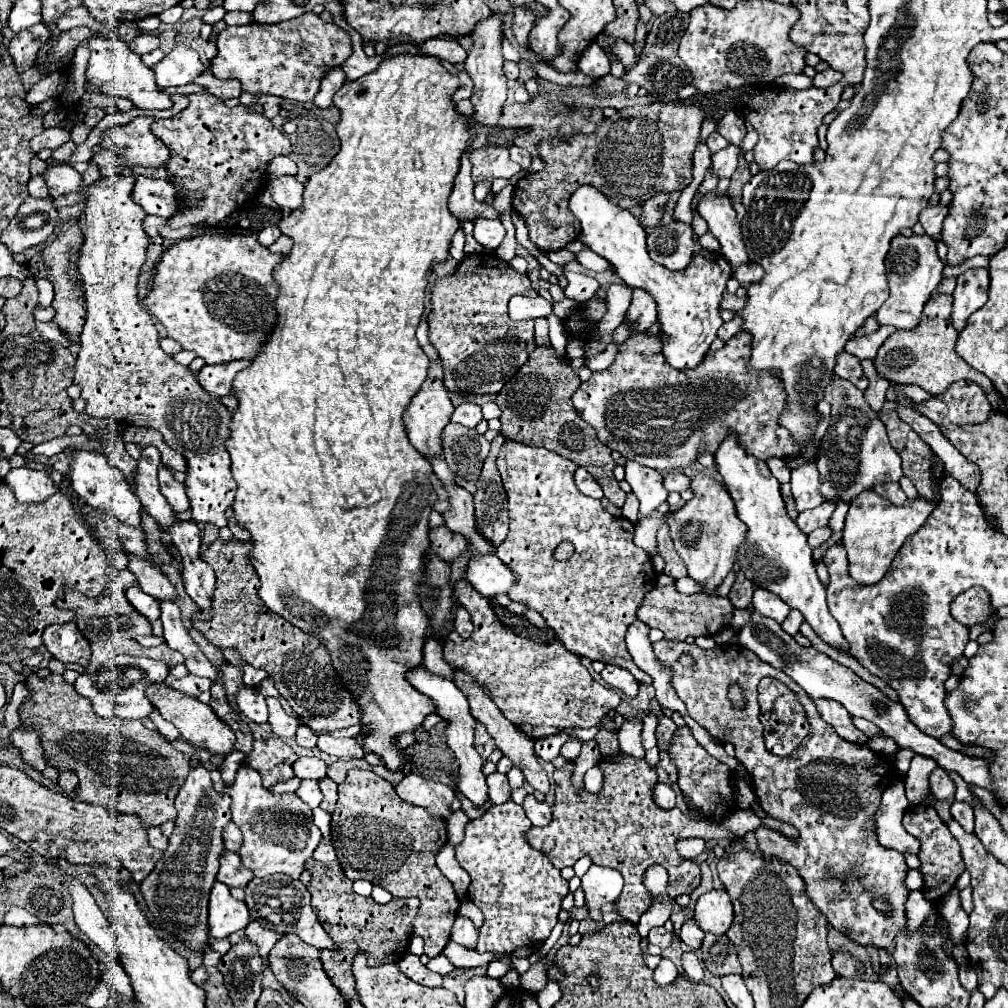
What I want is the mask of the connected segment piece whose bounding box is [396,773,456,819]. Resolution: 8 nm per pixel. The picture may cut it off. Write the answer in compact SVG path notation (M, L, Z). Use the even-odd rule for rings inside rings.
M408 773L396 785L396 793L400 799L412 805L424 807L430 815L440 817L440 819L448 819L452 815L450 803L456 799L452 787L444 783L436 783L436 781L426 781L414 773Z

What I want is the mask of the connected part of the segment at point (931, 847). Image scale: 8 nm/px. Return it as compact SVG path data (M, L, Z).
M908 807L906 815L904 815L904 829L910 835L918 837L922 843L918 857L922 861L920 871L924 875L924 893L930 901L938 903L942 899L942 895L946 895L954 887L956 879L964 871L964 859L960 855L960 845L950 835L946 823L938 817L936 809L932 809L932 807Z

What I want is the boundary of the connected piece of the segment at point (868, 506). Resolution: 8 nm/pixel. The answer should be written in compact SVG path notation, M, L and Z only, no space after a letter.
M862 491L862 495L858 495L854 503L850 503L850 511L846 515L840 541L848 553L850 577L860 585L878 583L888 571L896 551L910 535L914 535L922 527L922 523L926 521L926 517L932 513L934 507L936 507L934 503L928 503L922 497L898 507L892 505L888 499L876 495L874 491Z

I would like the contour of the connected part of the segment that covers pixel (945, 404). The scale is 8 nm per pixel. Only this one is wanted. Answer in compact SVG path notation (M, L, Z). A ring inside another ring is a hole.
M958 381L950 391L938 395L936 399L916 405L916 411L938 427L954 425L974 425L986 423L992 415L992 405L988 403L982 387L974 381Z

